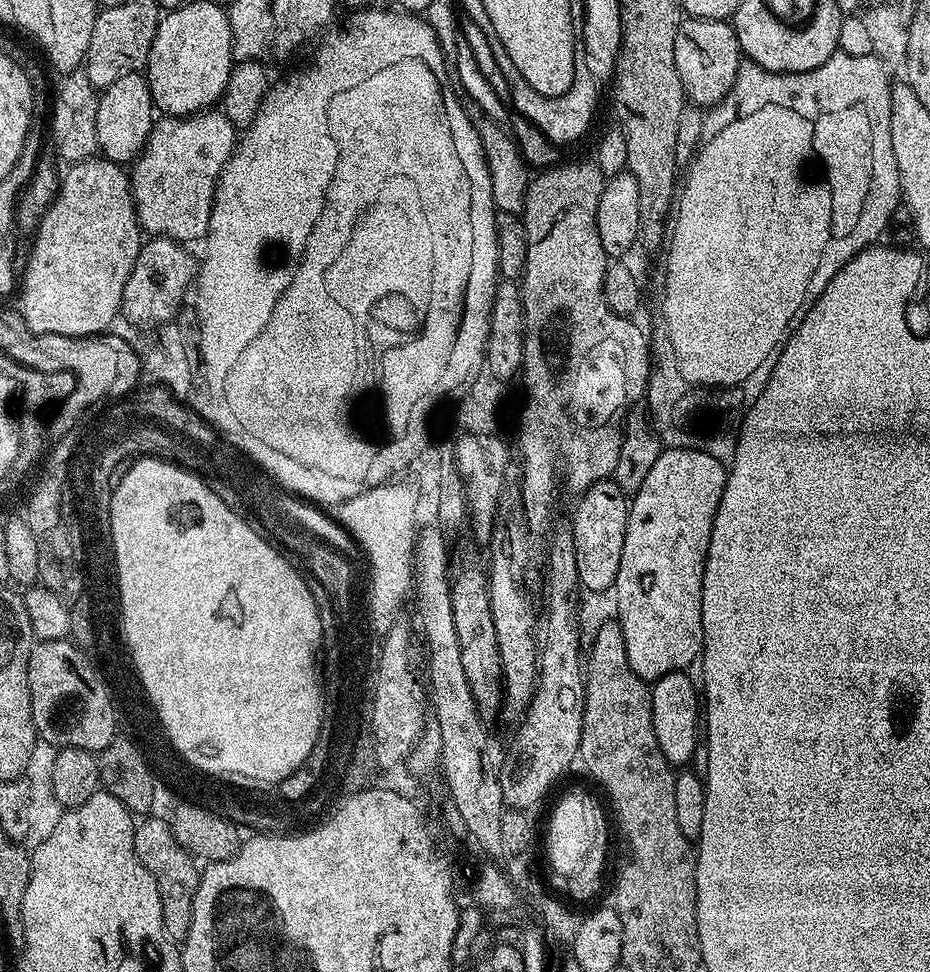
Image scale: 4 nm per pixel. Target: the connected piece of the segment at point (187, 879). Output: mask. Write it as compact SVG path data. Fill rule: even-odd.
M144 818L136 824L134 834L134 850L146 866L148 873L154 878L158 886L158 894L162 902L162 922L168 931L168 939L173 942L182 942L188 937L190 922L194 914L194 894L198 890L200 870L189 863L188 857L180 852L175 836L168 828L167 819L150 820Z

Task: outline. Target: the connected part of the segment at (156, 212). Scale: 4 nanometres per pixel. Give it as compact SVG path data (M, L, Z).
M205 110L195 116L165 115L160 119L153 123L146 146L130 168L136 216L141 229L152 236L203 241L210 226L216 183L238 143L238 129L220 110Z

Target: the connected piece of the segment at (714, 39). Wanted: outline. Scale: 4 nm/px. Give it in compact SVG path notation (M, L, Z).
M681 19L678 34L674 37L674 66L678 66L678 78L684 87L684 95L693 105L716 106L724 99L724 95L732 89L734 78L742 63L740 43L736 37L736 29L728 20Z

